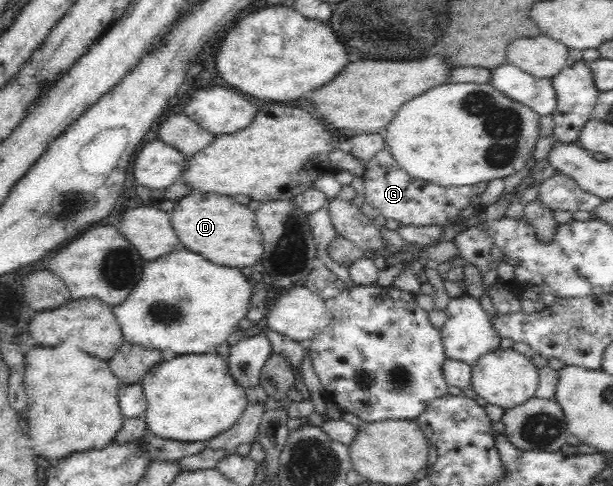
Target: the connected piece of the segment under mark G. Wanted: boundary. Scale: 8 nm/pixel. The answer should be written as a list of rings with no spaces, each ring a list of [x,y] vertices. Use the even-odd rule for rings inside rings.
[[[388,149],[380,150],[365,165],[363,173],[365,201],[379,210],[385,219],[396,219],[400,225],[449,226],[450,221],[460,217],[460,210],[470,206],[472,197],[480,195],[487,187],[480,182],[469,186],[442,187],[434,182],[422,181],[408,175],[392,157]]]

